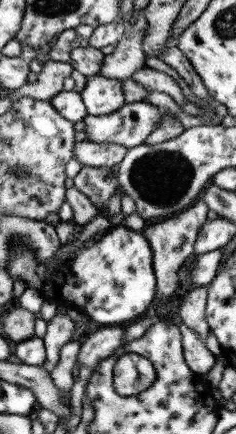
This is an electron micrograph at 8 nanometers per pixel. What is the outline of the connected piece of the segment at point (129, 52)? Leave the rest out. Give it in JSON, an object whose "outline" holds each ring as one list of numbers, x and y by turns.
{"outline":[[147,25,123,42,118,42,113,53,105,55,101,68,95,75,111,77,120,81,130,77,135,70,144,66,146,54,142,50,143,34,147,30]]}

